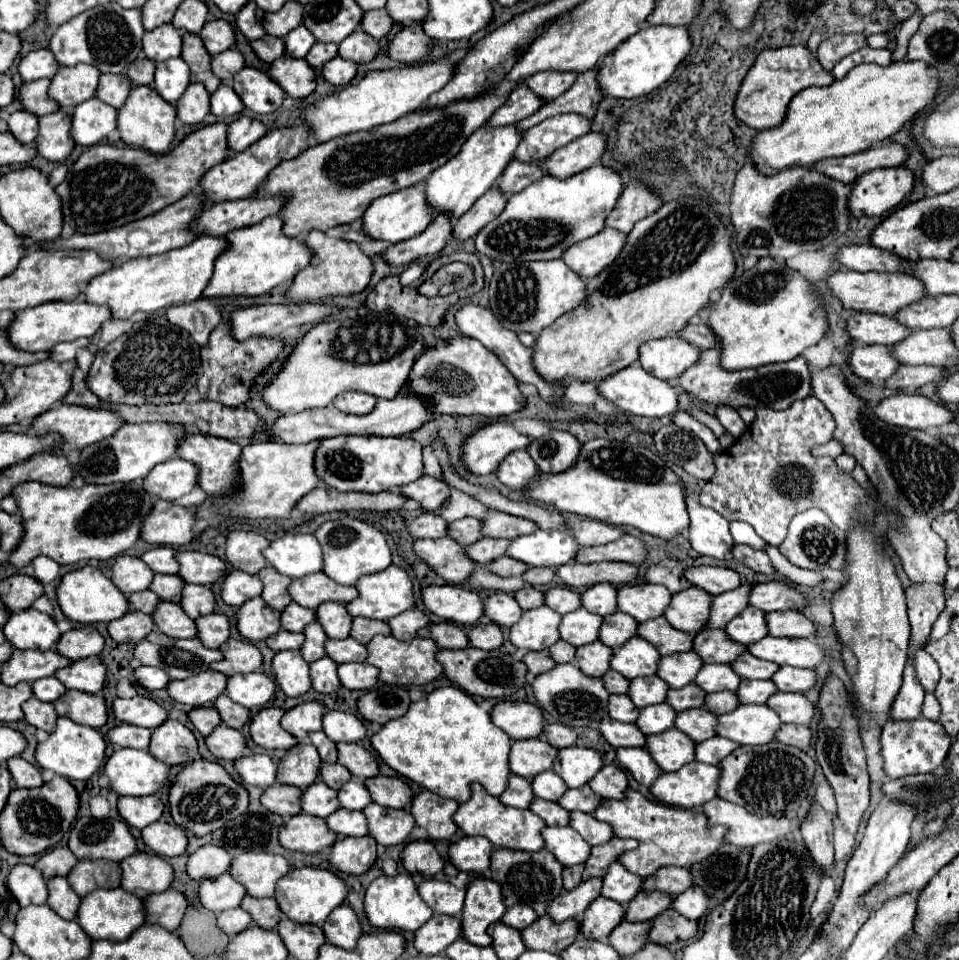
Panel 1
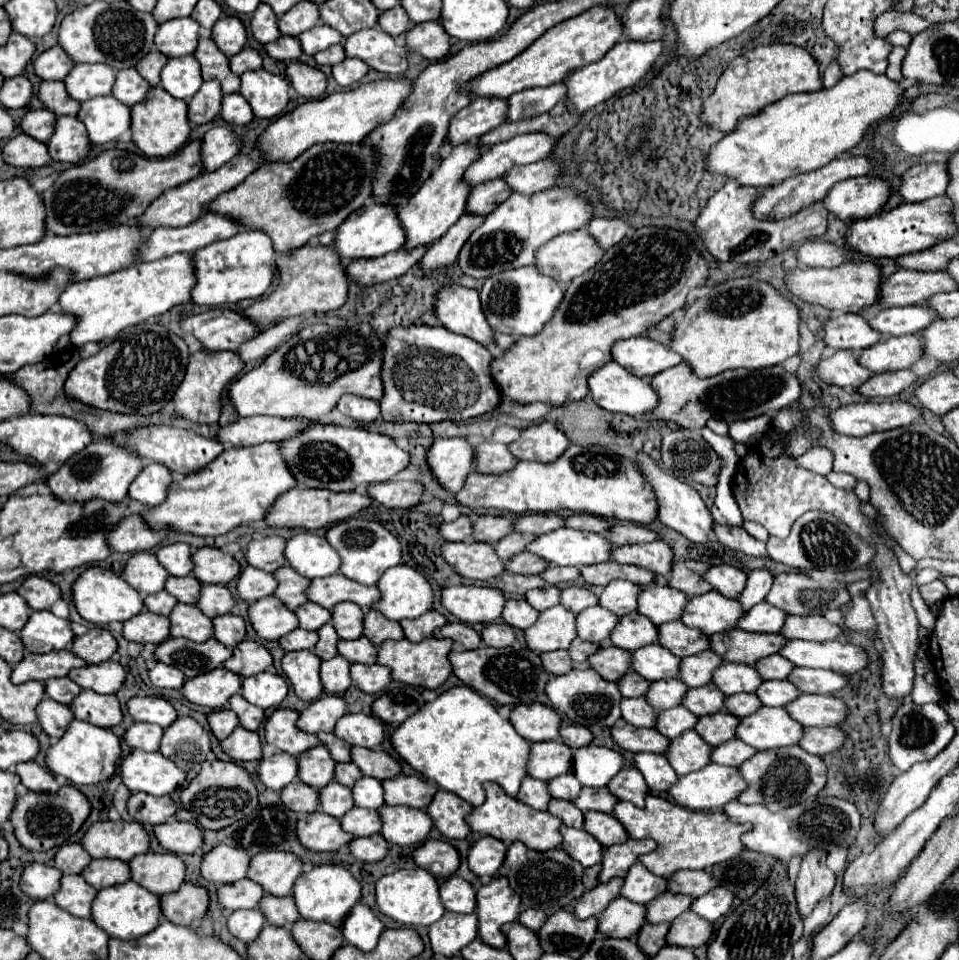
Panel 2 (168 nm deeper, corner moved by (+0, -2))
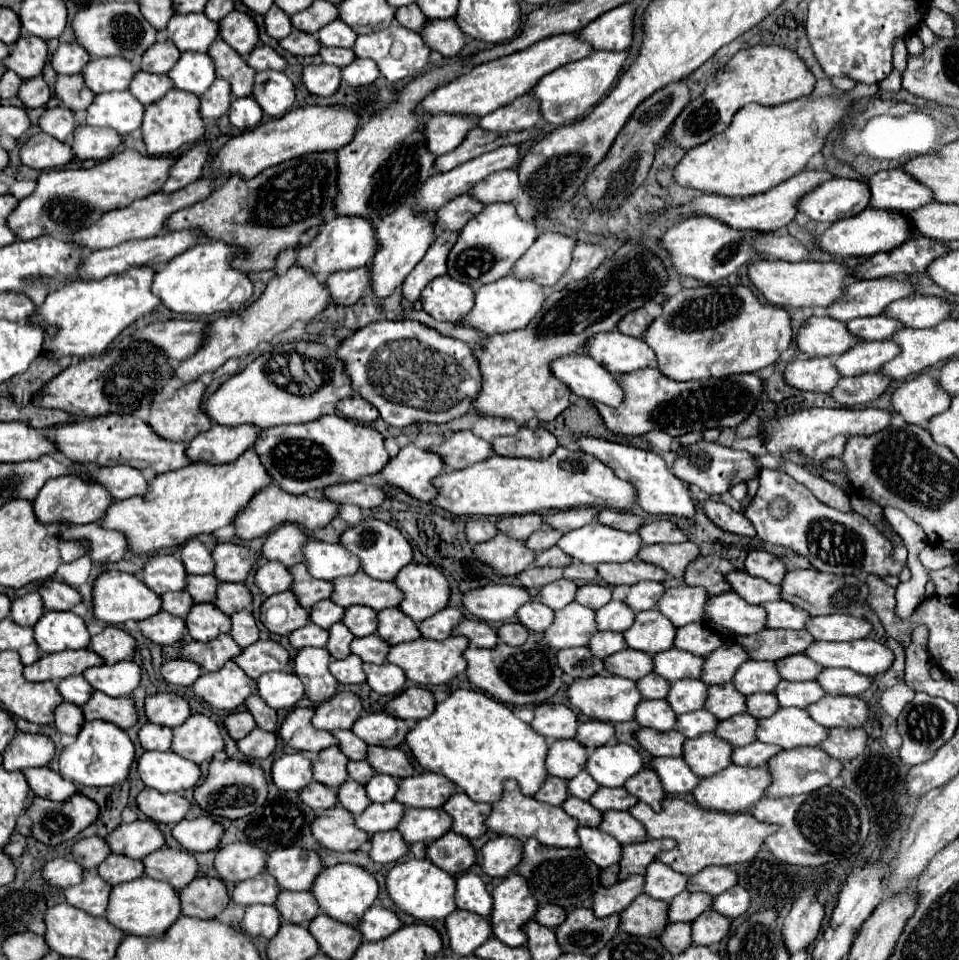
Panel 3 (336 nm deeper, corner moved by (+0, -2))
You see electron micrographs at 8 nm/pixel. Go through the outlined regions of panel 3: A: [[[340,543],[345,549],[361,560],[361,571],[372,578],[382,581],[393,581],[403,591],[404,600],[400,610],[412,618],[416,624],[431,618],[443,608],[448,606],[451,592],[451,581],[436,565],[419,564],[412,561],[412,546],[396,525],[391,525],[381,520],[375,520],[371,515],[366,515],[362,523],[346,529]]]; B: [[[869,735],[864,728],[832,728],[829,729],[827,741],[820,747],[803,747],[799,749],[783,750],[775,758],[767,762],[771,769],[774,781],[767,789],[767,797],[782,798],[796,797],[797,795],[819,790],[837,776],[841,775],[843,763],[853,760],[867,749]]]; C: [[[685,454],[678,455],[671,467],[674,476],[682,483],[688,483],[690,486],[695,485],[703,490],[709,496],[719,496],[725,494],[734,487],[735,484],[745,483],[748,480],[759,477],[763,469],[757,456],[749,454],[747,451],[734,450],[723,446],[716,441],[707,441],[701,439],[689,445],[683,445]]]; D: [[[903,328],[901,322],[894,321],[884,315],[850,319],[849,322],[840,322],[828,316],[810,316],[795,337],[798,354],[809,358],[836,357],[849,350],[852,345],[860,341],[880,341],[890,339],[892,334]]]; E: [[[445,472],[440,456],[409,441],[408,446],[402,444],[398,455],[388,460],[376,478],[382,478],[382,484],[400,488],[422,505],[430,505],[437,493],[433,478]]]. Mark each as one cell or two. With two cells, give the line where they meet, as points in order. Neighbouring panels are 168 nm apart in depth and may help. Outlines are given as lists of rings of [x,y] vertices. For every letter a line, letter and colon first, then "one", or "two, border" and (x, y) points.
A: two, border (412, 562), (406, 565), (392, 580)
B: two, border (819, 748), (831, 755), (843, 762)
C: one
D: two, border (845, 322), (844, 327), (861, 340)
E: one

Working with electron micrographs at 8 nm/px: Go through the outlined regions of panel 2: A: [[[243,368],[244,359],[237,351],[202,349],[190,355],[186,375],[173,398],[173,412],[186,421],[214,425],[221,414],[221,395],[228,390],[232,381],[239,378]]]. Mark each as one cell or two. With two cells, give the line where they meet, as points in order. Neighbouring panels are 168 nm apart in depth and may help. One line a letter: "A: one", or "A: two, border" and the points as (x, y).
A: one

